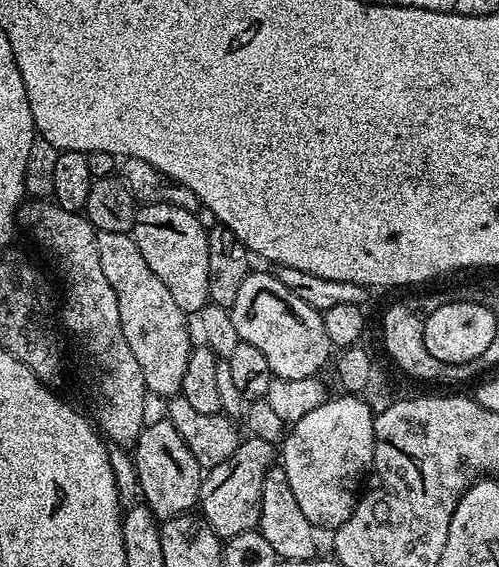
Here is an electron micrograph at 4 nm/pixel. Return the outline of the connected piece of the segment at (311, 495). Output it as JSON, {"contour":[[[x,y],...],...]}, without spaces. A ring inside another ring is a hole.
{"contour":[[[339,394],[340,396],[328,398],[320,406],[316,406],[316,410],[311,410],[310,413],[304,414],[304,418],[300,418],[294,424],[289,425],[288,431],[290,432],[286,436],[286,441],[283,442],[282,448],[280,444],[280,466],[288,474],[288,482],[292,486],[292,494],[296,494],[296,502],[300,506],[300,510],[304,513],[304,518],[308,518],[308,522],[314,525],[315,529],[333,530],[342,525],[351,514],[354,513],[354,505],[356,503],[356,497],[359,495],[360,487],[358,488],[358,479],[362,475],[367,475],[368,469],[374,462],[374,417],[375,413],[371,412],[370,407],[358,394]]]}

